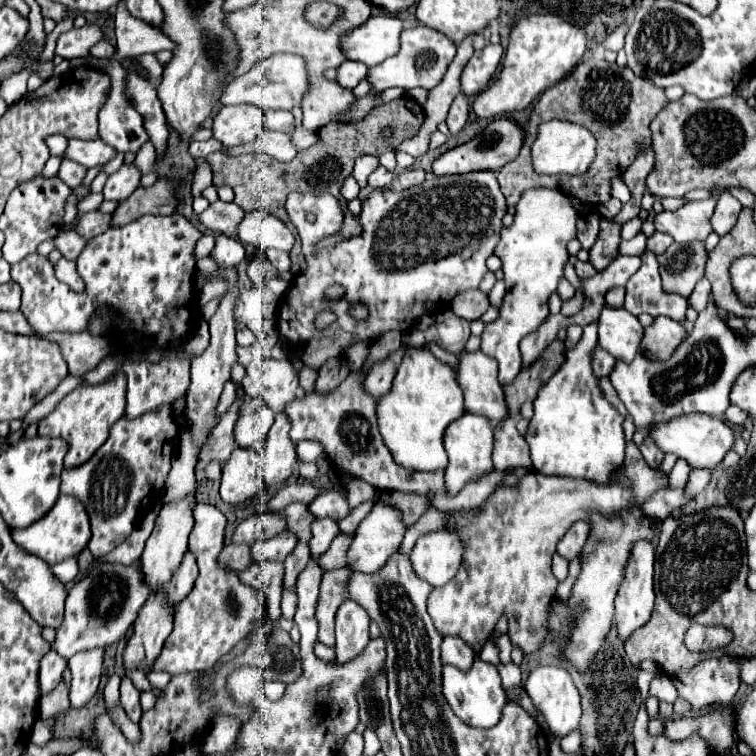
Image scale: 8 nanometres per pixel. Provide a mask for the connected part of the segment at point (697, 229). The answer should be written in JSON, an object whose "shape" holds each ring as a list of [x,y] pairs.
{"shape":[[[710,191],[708,201],[692,201],[680,207],[678,211],[662,211],[654,215],[654,227],[660,233],[668,233],[676,243],[704,241],[710,227],[710,217],[716,207],[716,199],[722,195],[720,191]]]}

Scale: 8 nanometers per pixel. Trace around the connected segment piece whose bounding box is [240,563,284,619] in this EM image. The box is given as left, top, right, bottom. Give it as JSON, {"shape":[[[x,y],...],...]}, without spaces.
{"shape":[[[254,563],[240,573],[246,585],[260,591],[270,619],[280,617],[280,595],[284,587],[284,565],[282,563]]]}

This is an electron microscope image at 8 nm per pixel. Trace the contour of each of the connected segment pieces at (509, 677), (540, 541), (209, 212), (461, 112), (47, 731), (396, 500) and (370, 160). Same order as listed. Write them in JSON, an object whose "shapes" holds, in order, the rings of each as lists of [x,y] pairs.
{"shapes":[[[[510,661],[510,663],[500,664],[497,669],[502,679],[503,687],[510,689],[510,687],[514,687],[514,685],[520,685],[522,679],[521,670],[516,663]]],[[[634,443],[626,445],[626,459],[620,469],[614,471],[608,483],[594,483],[588,479],[572,479],[572,477],[548,477],[540,475],[536,471],[528,473],[520,479],[520,485],[516,489],[504,487],[502,483],[496,485],[494,493],[484,503],[482,511],[454,511],[450,527],[460,533],[460,537],[466,543],[466,553],[462,559],[462,565],[452,581],[448,581],[444,587],[434,589],[428,597],[428,613],[436,625],[436,629],[442,635],[452,635],[464,639],[474,651],[480,651],[482,645],[488,641],[494,625],[498,623],[500,615],[508,615],[508,637],[514,641],[524,653],[532,653],[540,647],[540,643],[546,639],[546,615],[548,605],[552,601],[552,595],[556,593],[558,579],[552,575],[550,561],[556,553],[556,543],[560,537],[568,531],[572,523],[578,519],[590,521],[590,511],[602,513],[604,517],[614,517],[624,509],[642,507],[646,499],[656,495],[662,489],[670,489],[668,473],[656,471],[646,465],[646,461],[640,455],[640,449]]],[[[216,201],[204,213],[200,213],[200,223],[212,231],[234,237],[236,227],[240,225],[240,219],[244,219],[244,215],[246,215],[246,211],[242,207],[238,207],[234,201],[232,203]]],[[[458,95],[450,107],[450,113],[446,117],[446,123],[448,123],[448,129],[452,135],[460,133],[462,127],[466,125],[468,121],[468,111],[470,111],[470,103],[468,103],[468,97],[466,95]]],[[[36,721],[34,723],[34,727],[32,727],[32,743],[36,743],[38,747],[42,747],[42,745],[46,745],[48,741],[52,739],[52,729],[50,729],[50,725],[46,725],[44,721]]],[[[382,493],[380,501],[396,505],[404,513],[404,523],[414,525],[430,507],[432,507],[432,495],[410,495],[410,493]]],[[[362,155],[362,157],[356,159],[356,165],[354,165],[354,173],[352,173],[352,175],[354,175],[356,181],[360,183],[360,187],[366,185],[368,175],[370,175],[376,167],[378,167],[378,157],[374,157],[374,155]]]]}

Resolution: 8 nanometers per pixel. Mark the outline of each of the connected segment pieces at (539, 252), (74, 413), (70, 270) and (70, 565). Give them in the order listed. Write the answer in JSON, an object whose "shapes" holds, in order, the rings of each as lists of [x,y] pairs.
{"shapes":[[[[534,187],[522,193],[512,227],[502,229],[502,239],[494,249],[494,255],[502,261],[506,297],[500,307],[500,317],[488,323],[482,333],[482,353],[498,361],[498,381],[508,385],[520,373],[520,349],[518,343],[544,319],[548,319],[548,299],[556,291],[560,279],[564,277],[564,265],[568,263],[566,243],[576,237],[578,211],[570,205],[570,199],[556,189]]],[[[114,375],[102,385],[80,385],[72,389],[58,407],[38,423],[38,435],[44,437],[62,437],[68,443],[68,453],[64,459],[64,467],[72,469],[86,463],[108,439],[110,427],[124,415],[124,385],[126,379],[122,375]]],[[[60,259],[56,265],[54,265],[54,271],[56,271],[56,277],[58,281],[70,285],[74,291],[84,291],[84,281],[80,279],[78,271],[76,271],[76,261],[68,261],[68,259]]],[[[68,559],[68,561],[62,561],[62,563],[54,565],[52,571],[54,571],[54,575],[56,575],[60,581],[68,583],[68,581],[76,579],[76,575],[78,575],[78,563],[76,563],[76,559]]]]}

